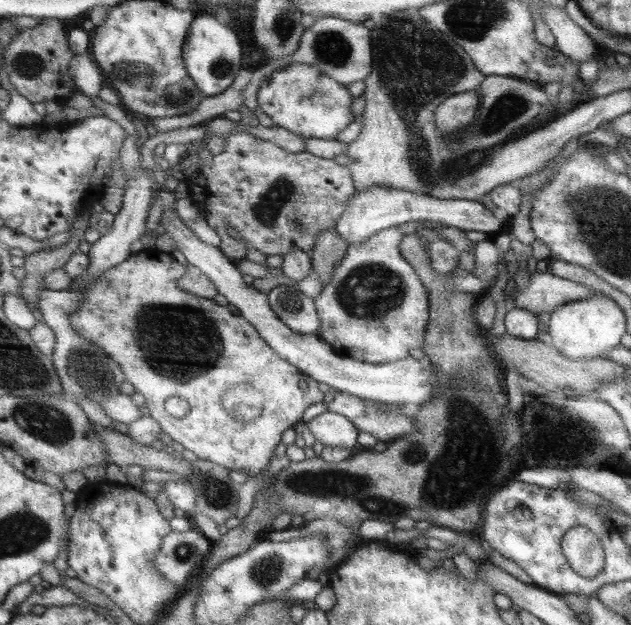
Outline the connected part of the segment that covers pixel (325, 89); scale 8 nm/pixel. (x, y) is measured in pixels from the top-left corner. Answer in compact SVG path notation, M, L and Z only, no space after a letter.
M287 64L273 70L267 80L260 81L257 91L257 107L270 117L272 125L287 129L301 138L334 140L353 121L350 109L353 98L347 86L308 64Z

